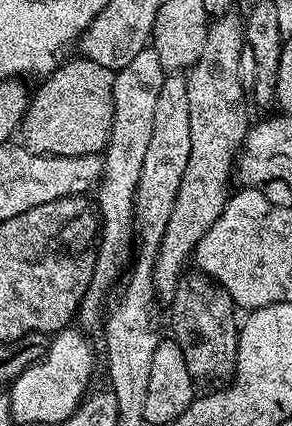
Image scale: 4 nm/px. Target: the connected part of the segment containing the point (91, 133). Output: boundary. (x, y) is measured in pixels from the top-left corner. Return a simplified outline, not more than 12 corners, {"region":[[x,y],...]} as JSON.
{"region":[[62,62],[19,131],[35,155],[101,155],[115,72]]}

